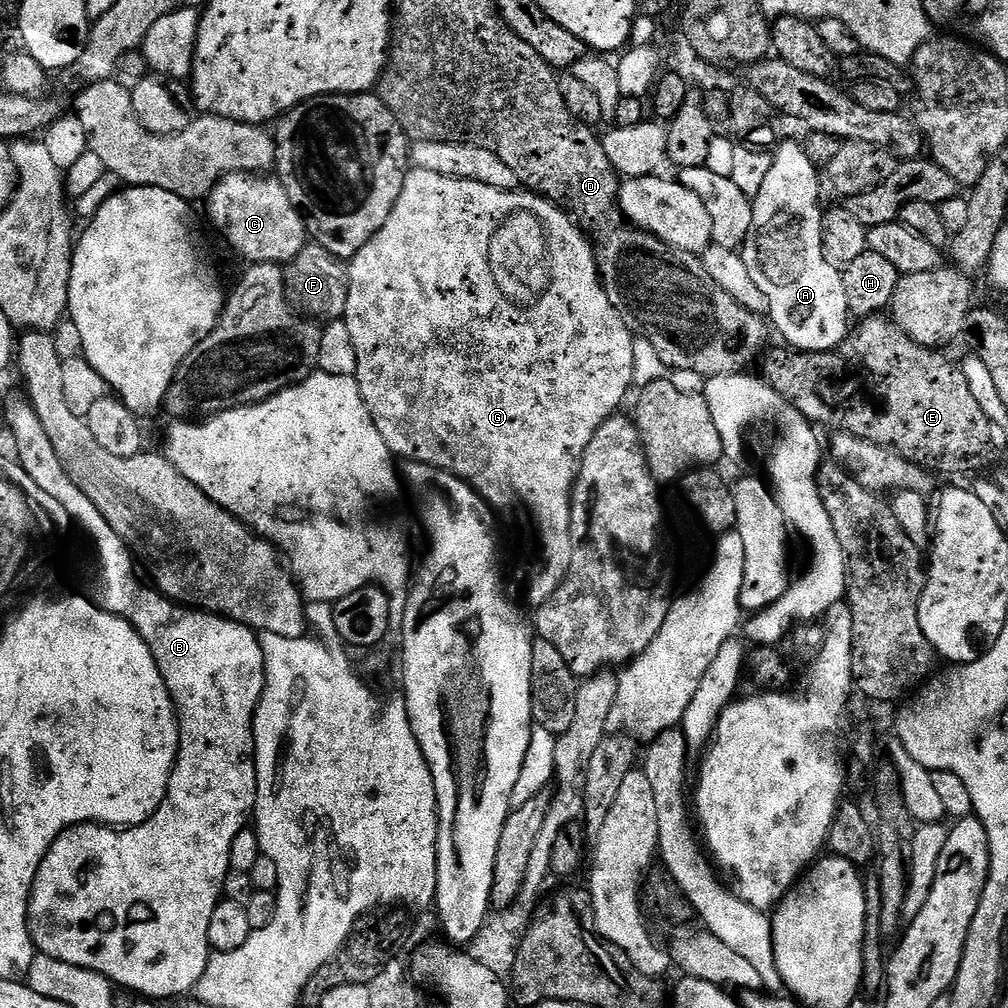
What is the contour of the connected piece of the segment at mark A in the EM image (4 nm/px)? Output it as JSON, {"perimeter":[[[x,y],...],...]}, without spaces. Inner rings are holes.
{"perimeter":[[[788,140],[785,142],[784,145],[781,146],[777,152],[774,152],[772,156],[772,165],[770,166],[770,172],[766,174],[766,178],[762,181],[762,190],[758,190],[758,194],[752,200],[752,221],[750,222],[750,234],[744,240],[744,247],[739,249],[739,254],[742,259],[746,262],[746,271],[750,274],[750,278],[754,282],[754,286],[758,286],[758,290],[762,290],[762,294],[766,294],[766,302],[768,303],[768,311],[767,315],[770,317],[772,316],[771,323],[774,325],[776,323],[776,328],[778,331],[784,335],[783,343],[785,345],[791,346],[793,349],[802,351],[802,352],[830,352],[833,348],[837,348],[838,345],[843,342],[844,337],[848,335],[850,331],[850,323],[848,324],[848,320],[850,321],[850,313],[848,311],[848,307],[846,306],[846,290],[844,289],[844,278],[843,275],[835,268],[834,266],[830,266],[830,262],[826,262],[826,258],[824,257],[824,251],[822,250],[822,218],[824,217],[824,212],[822,211],[822,207],[820,208],[820,180],[822,184],[822,176],[821,173],[818,171],[815,164],[810,162],[810,158],[806,158],[806,154],[804,153],[804,145],[803,143],[797,142],[796,144],[792,140]]]}

